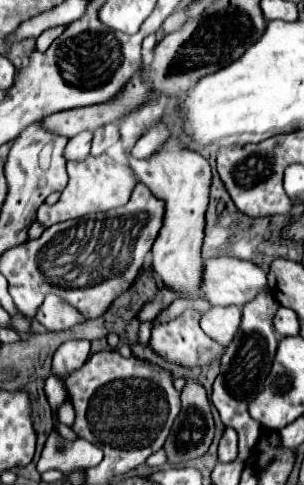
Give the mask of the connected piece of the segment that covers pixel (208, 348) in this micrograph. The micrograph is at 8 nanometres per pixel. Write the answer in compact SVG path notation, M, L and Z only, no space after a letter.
M187 309L187 311L183 311L181 315L177 315L175 319L167 321L167 323L153 325L151 341L149 341L151 351L165 357L169 363L175 363L175 365L181 365L181 367L187 367L187 369L211 365L215 359L219 359L225 353L225 347L203 333L203 329L199 327L199 319L201 319L199 311Z

